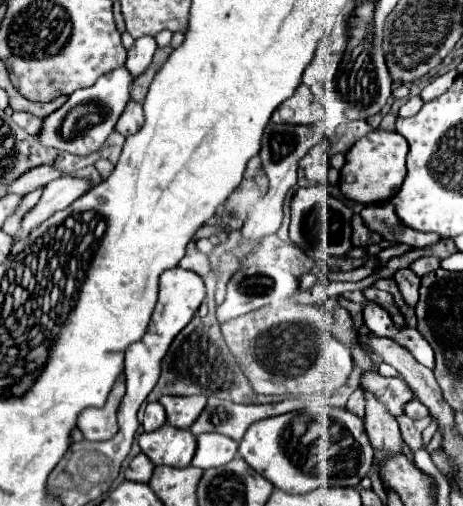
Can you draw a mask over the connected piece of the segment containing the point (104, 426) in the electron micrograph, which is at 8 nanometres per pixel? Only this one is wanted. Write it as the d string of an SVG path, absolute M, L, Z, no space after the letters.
M120 377L108 395L108 403L102 409L86 409L78 417L78 429L88 441L106 441L118 433L116 411L124 397L124 377Z

